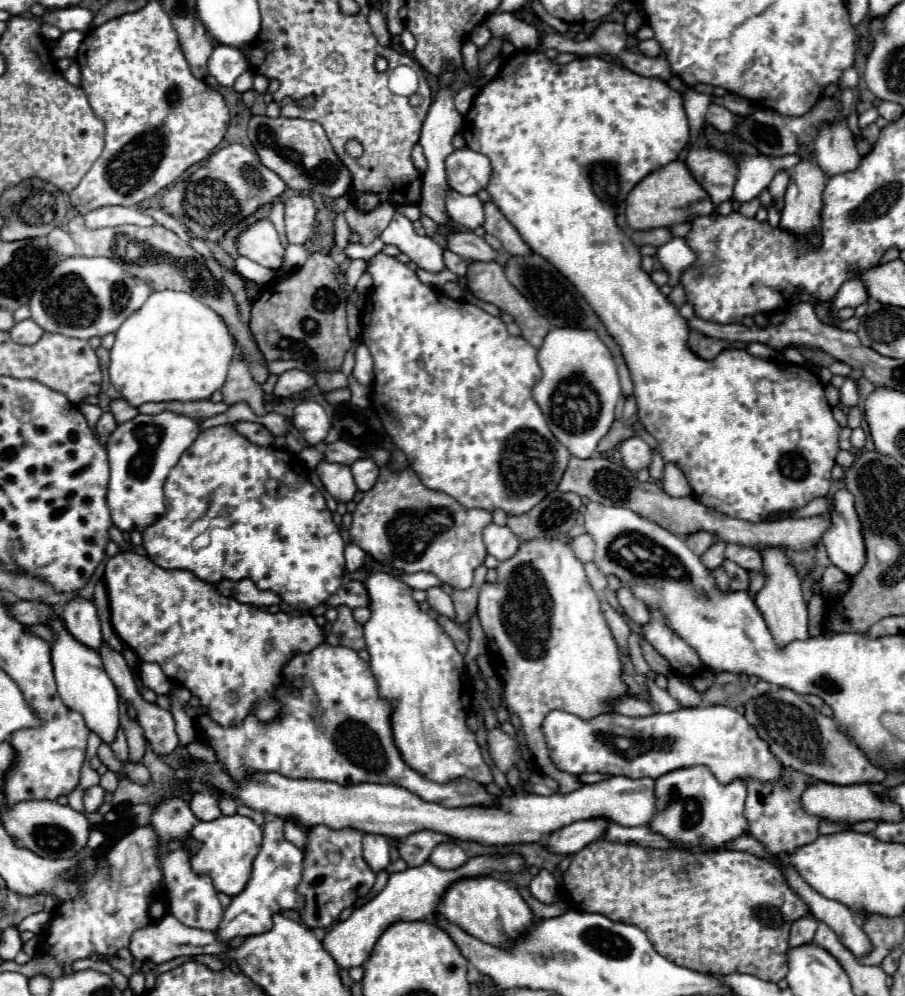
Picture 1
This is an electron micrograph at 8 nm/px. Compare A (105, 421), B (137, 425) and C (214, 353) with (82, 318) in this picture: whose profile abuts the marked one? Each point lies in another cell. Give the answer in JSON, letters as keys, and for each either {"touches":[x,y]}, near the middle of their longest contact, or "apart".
{"A":"apart","B":"apart","C":{"touches":[133,312]}}

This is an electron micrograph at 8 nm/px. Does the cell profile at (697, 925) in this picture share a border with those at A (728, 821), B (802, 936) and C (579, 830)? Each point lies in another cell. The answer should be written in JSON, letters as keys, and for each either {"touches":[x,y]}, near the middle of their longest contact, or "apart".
{"A":{"touches":[698,851]},"B":{"touches":[791,926]},"C":{"touches":[587,845]}}

